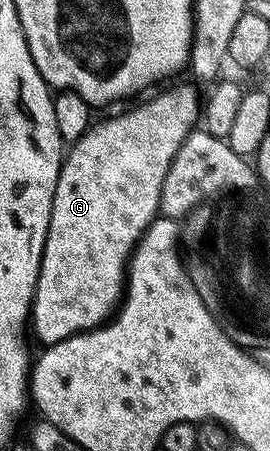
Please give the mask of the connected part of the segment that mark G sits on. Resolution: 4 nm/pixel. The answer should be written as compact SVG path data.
M177 85L174 89L169 89L166 93L161 93L158 97L153 97L150 101L145 101L142 105L137 105L134 109L129 109L126 113L121 113L118 117L113 117L110 121L105 121L102 125L94 124L88 133L83 134L78 141L72 142L73 149L64 154L59 179L55 183L55 199L51 207L51 219L49 220L49 230L47 239L43 247L43 259L41 260L41 270L39 279L35 287L33 296L33 308L31 310L31 333L38 337L42 346L48 347L59 343L63 339L73 337L77 333L85 333L88 329L97 329L104 325L114 313L117 312L122 296L125 292L125 282L127 280L127 270L129 259L137 248L138 240L145 234L151 222L156 221L161 207L161 192L163 191L163 179L167 179L167 171L179 151L179 147L189 138L189 134L194 132L196 123L203 113L203 101L189 85Z

